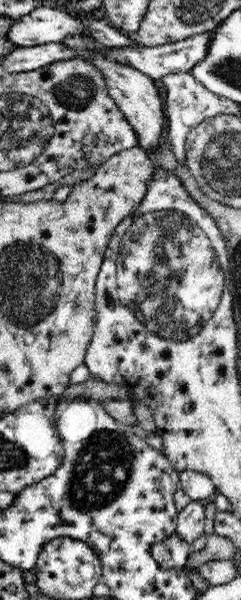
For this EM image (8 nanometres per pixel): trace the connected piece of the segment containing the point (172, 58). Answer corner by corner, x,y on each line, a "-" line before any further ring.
205,32
202,34
192,35
187,39
175,43
166,43
162,46
147,47
138,44
137,47
121,47
121,49
112,49
112,47
103,47
104,55
114,63
129,65
135,70
153,78
160,79
161,76
170,73
189,72
193,67
197,66
209,53
209,45
211,39
215,37
215,32

